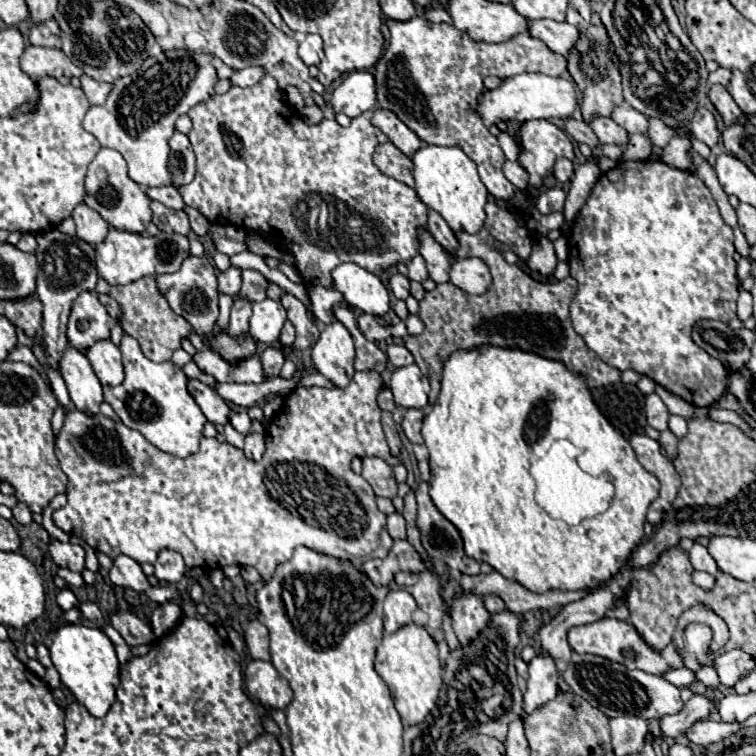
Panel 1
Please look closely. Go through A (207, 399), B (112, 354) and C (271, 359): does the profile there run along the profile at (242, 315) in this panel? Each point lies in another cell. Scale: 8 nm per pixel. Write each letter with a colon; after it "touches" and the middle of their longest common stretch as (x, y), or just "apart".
A: apart
B: apart
C: apart

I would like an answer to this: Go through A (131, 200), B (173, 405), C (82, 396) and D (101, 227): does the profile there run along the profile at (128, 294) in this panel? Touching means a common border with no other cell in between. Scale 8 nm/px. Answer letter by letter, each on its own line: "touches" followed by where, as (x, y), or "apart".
A: apart
B: touches (142, 351)
C: apart
D: apart

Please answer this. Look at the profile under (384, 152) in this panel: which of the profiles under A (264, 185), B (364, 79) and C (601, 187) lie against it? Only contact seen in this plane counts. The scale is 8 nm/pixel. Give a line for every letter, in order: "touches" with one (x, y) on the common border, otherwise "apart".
A: touches (385, 173)
B: apart
C: apart

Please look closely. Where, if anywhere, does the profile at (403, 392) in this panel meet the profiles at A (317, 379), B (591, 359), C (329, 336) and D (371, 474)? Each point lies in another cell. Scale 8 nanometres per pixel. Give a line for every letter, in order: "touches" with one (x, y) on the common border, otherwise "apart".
A: apart
B: touches (420, 370)
C: apart
D: apart

